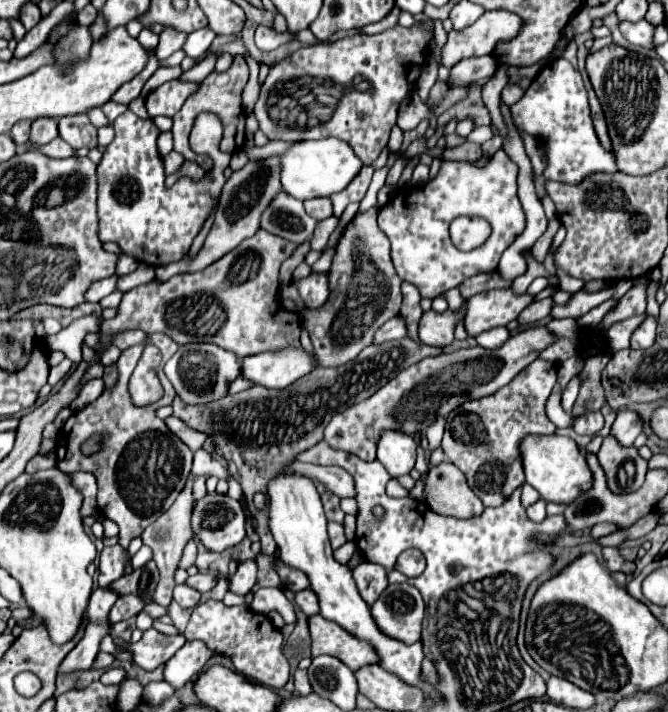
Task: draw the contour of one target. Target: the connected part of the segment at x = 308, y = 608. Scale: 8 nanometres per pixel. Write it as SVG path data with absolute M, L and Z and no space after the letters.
M300 590L300 592L296 592L294 594L294 598L296 598L296 604L300 606L300 610L306 614L306 616L312 616L312 614L318 614L318 598L316 598L316 594L312 592L312 590Z

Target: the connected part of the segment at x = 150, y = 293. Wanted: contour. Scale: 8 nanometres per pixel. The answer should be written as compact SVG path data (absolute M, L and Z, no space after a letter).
M258 230L238 248L200 272L178 274L166 282L152 280L124 294L118 314L100 324L100 346L110 346L110 332L144 330L162 332L178 344L210 342L234 352L238 358L300 346L300 320L276 302L280 264L298 244Z

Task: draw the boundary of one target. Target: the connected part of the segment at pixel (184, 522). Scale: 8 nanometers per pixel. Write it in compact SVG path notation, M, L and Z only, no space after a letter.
M194 476L188 478L186 486L182 488L182 492L178 494L176 502L172 504L170 510L166 510L154 524L150 524L144 532L142 532L142 540L146 546L152 548L154 552L154 562L158 564L160 568L160 582L158 582L158 588L154 592L154 600L160 604L160 606L168 606L170 600L172 600L172 590L174 590L174 570L178 568L178 560L182 556L182 550L184 546L188 544L188 540L192 538L192 530L190 530L190 514L192 514L192 488L194 488Z

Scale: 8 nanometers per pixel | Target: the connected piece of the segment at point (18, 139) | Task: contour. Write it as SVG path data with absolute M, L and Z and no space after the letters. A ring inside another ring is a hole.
M20 120L18 124L12 126L10 134L12 134L12 138L14 138L14 142L16 142L18 146L24 146L24 142L30 138L30 126L32 126L30 120Z

